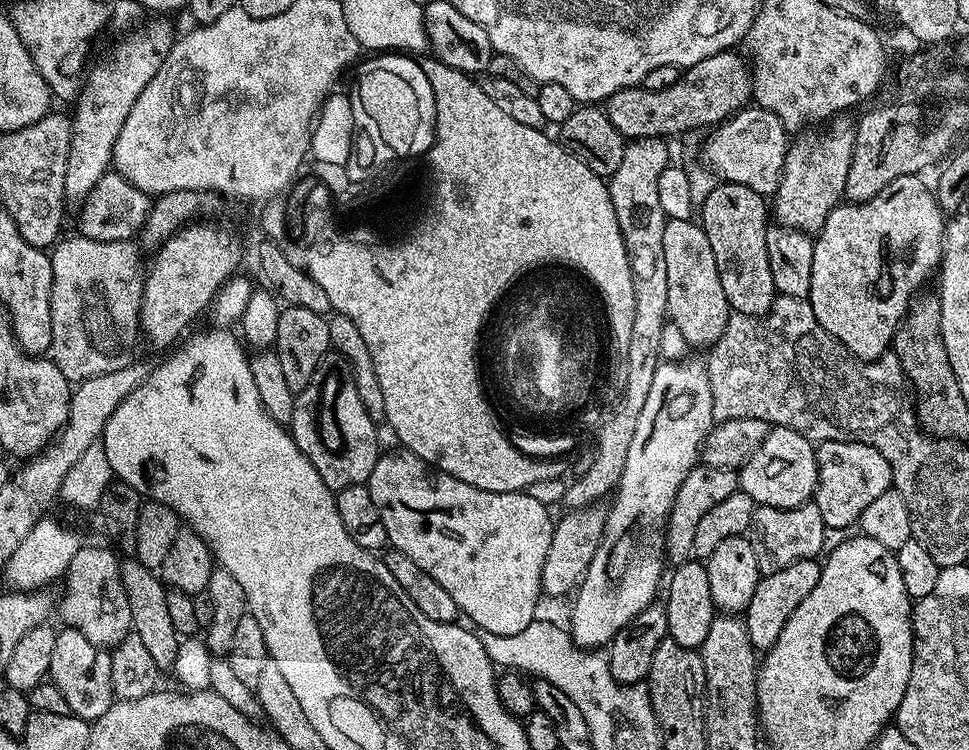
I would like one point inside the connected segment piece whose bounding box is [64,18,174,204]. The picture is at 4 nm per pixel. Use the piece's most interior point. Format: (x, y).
(110, 89)

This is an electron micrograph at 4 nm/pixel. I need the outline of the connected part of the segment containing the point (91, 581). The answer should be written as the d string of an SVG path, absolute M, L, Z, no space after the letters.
M82 546L64 572L64 593L58 596L58 616L60 612L61 618L65 620L63 623L81 632L88 641L94 642L94 646L105 650L115 648L122 638L133 631L126 590L120 577L121 561L117 553L111 547L108 548Z

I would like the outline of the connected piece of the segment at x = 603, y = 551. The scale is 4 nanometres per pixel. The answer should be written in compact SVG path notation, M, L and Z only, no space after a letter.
M688 359L662 362L656 367L650 394L642 405L642 415L638 417L638 426L634 426L634 438L626 453L626 470L622 470L620 483L616 485L611 497L613 500L608 508L604 541L598 546L584 579L575 589L570 639L573 644L585 650L596 650L607 645L618 634L618 630L627 628L634 617L654 603L659 588L661 591L662 577L665 575L664 564L666 565L666 533L668 520L672 517L672 507L682 482L690 474L690 470L697 467L704 439L714 427L712 395L705 361Z

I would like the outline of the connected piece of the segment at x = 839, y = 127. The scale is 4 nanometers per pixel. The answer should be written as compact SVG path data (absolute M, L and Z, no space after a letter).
M848 118L833 119L825 132L801 131L789 143L784 173L770 200L770 212L777 225L815 234L822 230L830 210L844 200L846 177L850 174L850 158L854 158L856 141L853 121L844 119Z

